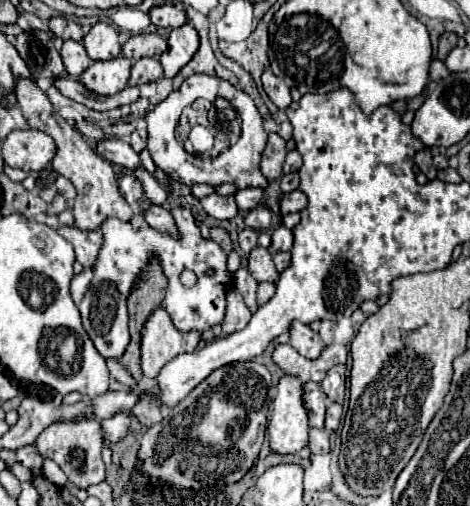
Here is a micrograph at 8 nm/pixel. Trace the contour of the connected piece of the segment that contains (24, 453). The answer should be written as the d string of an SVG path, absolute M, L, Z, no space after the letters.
M34 444L22 446L22 448L16 452L16 460L18 460L20 464L24 464L26 468L36 470L36 472L40 472L40 470L42 470L42 464L44 464L44 458L40 456L40 452L36 450Z

